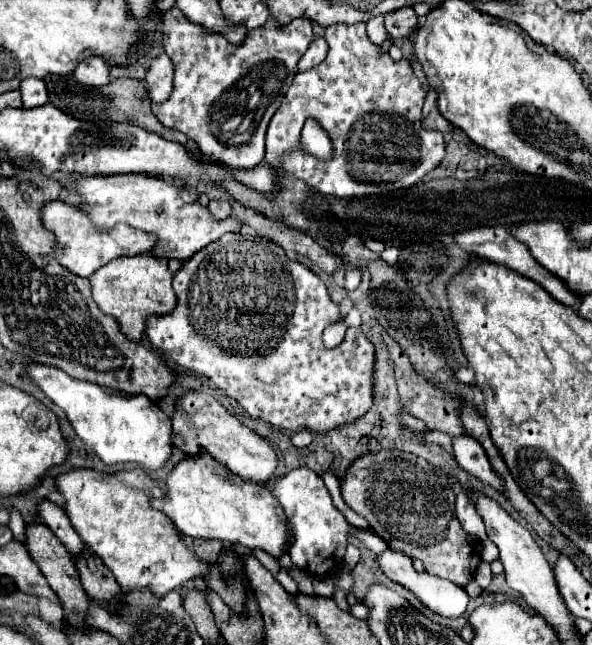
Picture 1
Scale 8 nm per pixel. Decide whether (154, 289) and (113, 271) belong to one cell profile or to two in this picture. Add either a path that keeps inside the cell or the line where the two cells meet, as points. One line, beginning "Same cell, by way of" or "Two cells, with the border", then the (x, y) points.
Same cell, by way of (148, 281)

